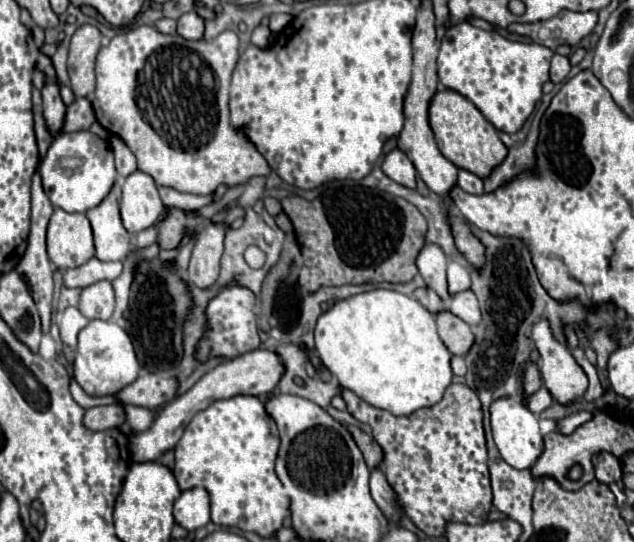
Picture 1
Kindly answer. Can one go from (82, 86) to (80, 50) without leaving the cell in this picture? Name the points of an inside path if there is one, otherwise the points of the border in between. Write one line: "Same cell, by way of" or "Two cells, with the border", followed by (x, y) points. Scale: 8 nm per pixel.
Same cell, by way of (82, 67)

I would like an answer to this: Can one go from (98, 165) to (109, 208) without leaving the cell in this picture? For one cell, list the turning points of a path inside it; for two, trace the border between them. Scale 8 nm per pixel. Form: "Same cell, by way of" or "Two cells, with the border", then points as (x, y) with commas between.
Two cells, with the border (86, 213), (91, 208), (98, 206), (109, 193), (109, 190), (116, 183), (120, 182)

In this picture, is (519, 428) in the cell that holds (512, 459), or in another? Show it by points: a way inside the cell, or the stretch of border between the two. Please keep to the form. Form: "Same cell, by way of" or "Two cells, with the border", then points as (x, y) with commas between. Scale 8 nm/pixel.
Same cell, by way of (517, 444)

